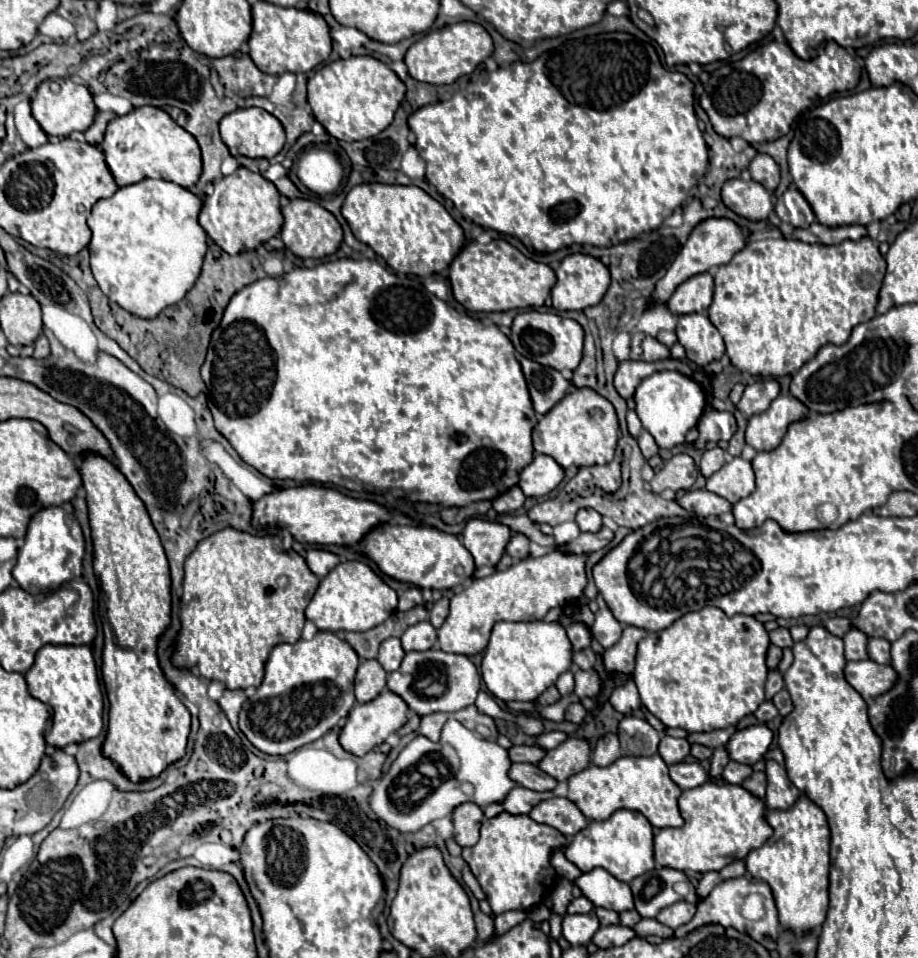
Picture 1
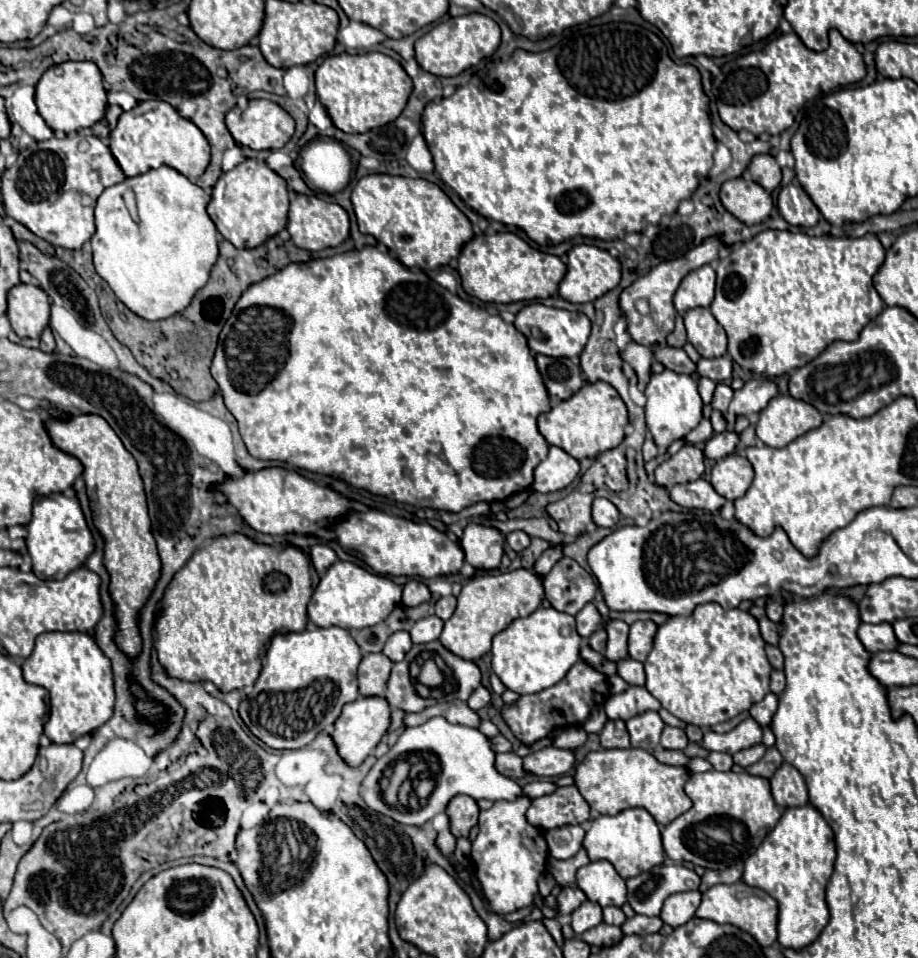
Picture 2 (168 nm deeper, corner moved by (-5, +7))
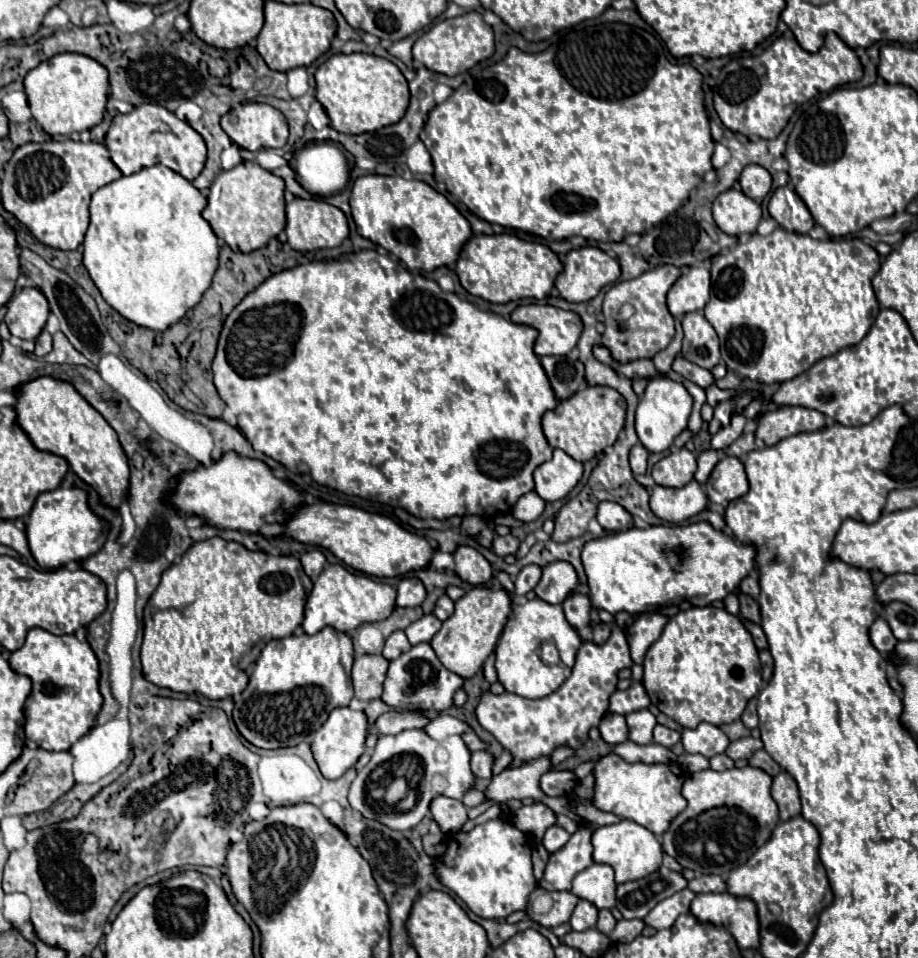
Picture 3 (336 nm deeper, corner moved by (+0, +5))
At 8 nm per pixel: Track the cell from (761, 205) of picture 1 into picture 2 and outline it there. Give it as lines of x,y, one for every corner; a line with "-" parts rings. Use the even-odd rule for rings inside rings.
745,178
727,180
721,186
719,196
725,210
733,214
737,220
745,222
747,226
763,222
773,208
769,192
763,190
759,184
755,184
753,180

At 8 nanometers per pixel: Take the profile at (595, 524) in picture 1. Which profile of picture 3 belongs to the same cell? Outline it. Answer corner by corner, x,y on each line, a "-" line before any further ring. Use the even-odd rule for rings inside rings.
600,502
596,520
608,532
618,532
630,526
630,514
616,502

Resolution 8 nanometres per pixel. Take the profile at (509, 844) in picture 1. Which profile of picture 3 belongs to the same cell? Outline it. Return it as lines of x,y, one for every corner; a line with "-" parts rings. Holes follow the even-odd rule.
494,818
486,824
474,826
468,834
454,834
446,840
448,848
444,856
436,862
436,874
444,886
448,886
454,894
458,894
466,906
480,918
504,920
512,912
528,908
528,896
536,888
534,874
532,874
532,840
520,832
508,818

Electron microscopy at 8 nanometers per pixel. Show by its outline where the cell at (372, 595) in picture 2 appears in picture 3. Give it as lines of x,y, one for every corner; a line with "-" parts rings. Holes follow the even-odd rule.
328,564
314,582
314,588
306,600
302,628
306,634
316,634
324,626
332,626
340,632
354,632
366,622
380,622
390,616
396,606
396,588
376,582
366,574
350,572
340,564

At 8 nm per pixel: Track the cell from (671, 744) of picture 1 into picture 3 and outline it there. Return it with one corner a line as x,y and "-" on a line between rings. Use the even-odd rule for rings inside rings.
658,724
654,728
654,742
660,744
660,746
666,746
666,748
672,748
676,742
680,742
680,734
662,726
662,724

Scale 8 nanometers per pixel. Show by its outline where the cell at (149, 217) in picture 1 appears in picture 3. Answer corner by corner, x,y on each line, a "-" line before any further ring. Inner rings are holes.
162,164
142,168
132,176
122,176
92,194
90,226
82,244
84,266
104,300
126,320
144,328
166,330
200,302
200,296
218,268
220,250
216,234
200,216
204,204
206,198
192,186
192,182

